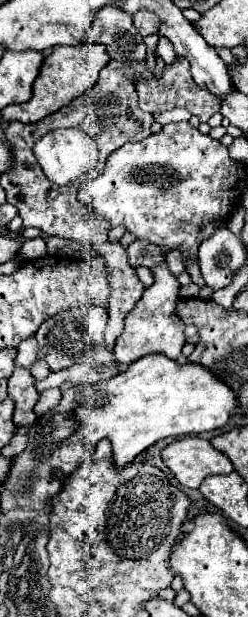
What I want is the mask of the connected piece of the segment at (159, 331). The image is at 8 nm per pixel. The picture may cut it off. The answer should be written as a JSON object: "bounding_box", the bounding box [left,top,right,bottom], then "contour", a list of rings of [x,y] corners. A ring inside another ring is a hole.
{"bounding_box":[114,262,186,370],"contour":[[[166,262],[156,266],[152,270],[152,274],[154,274],[154,284],[144,290],[144,294],[138,300],[138,304],[134,306],[134,310],[126,316],[124,332],[116,338],[116,344],[114,344],[114,356],[122,370],[128,368],[134,360],[138,360],[146,354],[154,354],[154,352],[162,352],[162,354],[178,360],[182,356],[182,346],[186,344],[184,324],[182,324],[182,320],[178,320],[178,314],[176,314],[176,302],[180,298],[178,296],[180,284],[170,274]]]}

